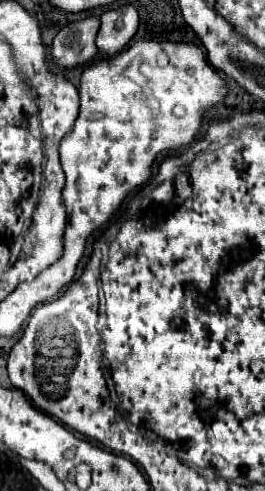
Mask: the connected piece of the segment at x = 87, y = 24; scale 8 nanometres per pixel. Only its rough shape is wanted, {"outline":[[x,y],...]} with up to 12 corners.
{"outline":[[99,16],[63,26],[53,60],[75,66],[97,56]]}

